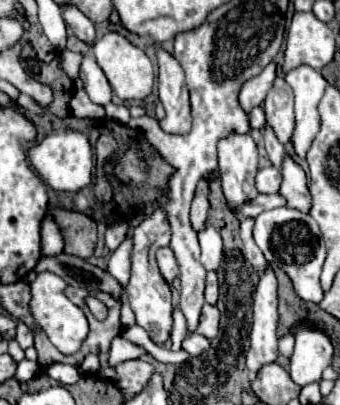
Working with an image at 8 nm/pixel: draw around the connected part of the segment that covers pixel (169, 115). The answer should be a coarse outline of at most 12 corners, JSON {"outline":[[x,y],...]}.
{"outline":[[160,44],[158,96],[166,108],[160,128],[190,130],[190,102],[182,66]]}

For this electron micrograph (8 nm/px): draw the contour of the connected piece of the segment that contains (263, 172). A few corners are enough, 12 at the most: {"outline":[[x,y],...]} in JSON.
{"outline":[[260,168],[256,188],[262,194],[280,190],[282,174],[278,168]]}

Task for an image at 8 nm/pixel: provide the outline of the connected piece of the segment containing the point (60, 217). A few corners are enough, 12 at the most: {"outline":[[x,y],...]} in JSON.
{"outline":[[50,208],[66,240],[64,252],[90,258],[96,222],[82,212]]}

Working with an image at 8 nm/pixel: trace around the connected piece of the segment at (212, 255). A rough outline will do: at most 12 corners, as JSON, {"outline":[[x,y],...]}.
{"outline":[[210,224],[200,232],[202,266],[218,270],[224,258],[222,238]]}

